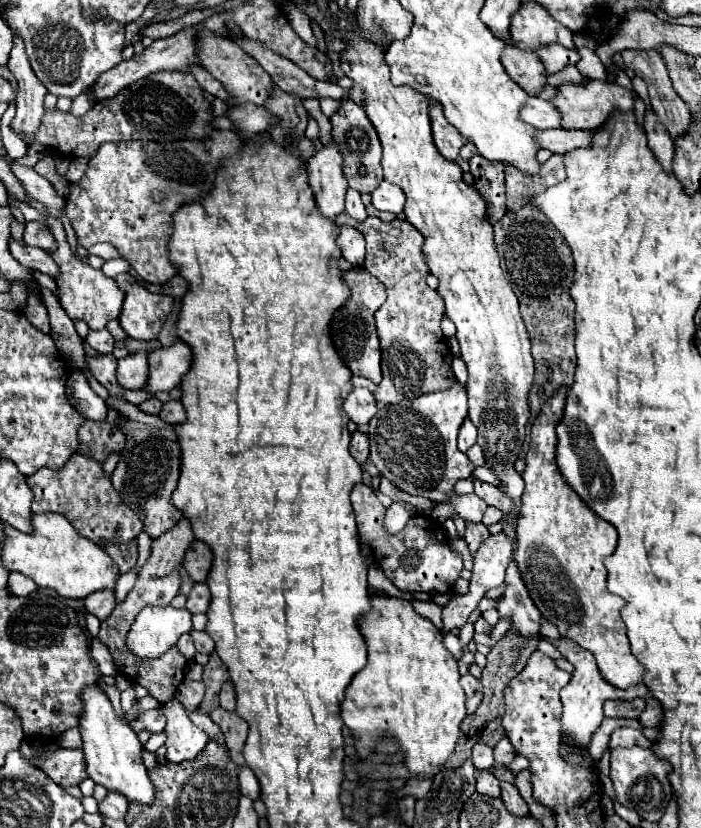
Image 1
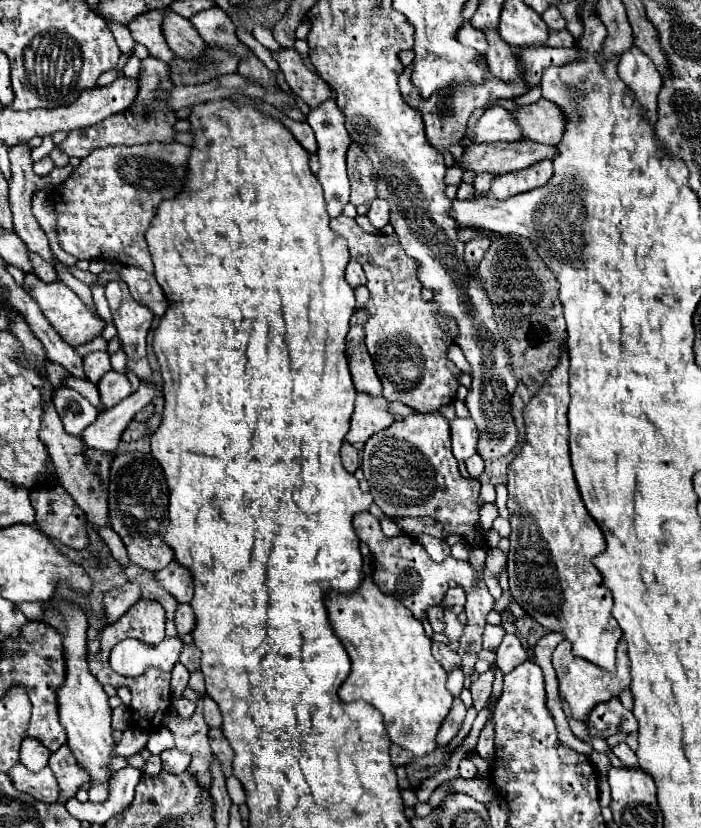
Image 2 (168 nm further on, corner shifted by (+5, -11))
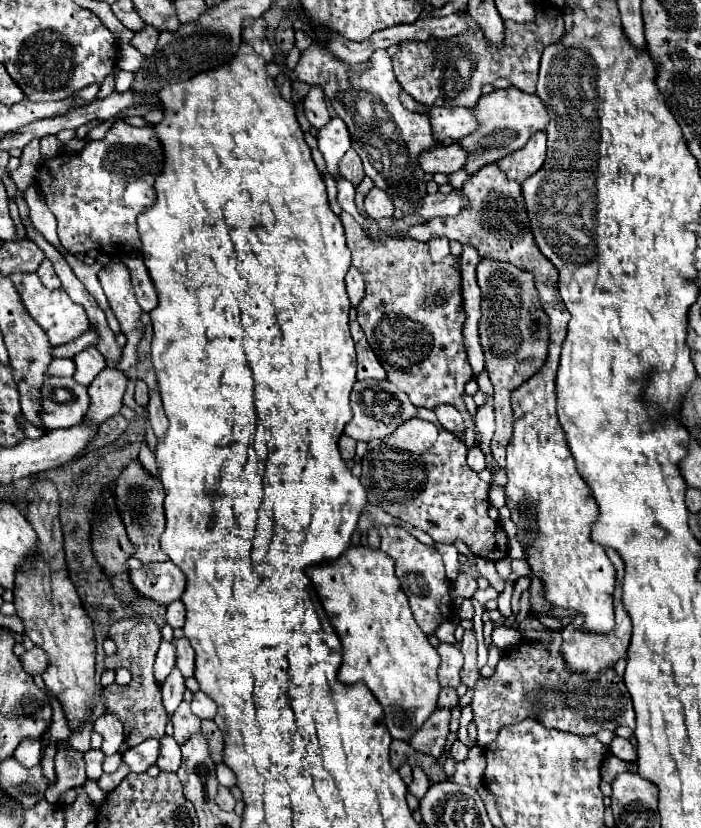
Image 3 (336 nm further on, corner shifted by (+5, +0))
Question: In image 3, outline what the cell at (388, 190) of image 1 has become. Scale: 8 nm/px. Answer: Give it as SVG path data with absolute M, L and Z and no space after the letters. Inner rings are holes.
M374 187L366 199L364 199L364 209L366 213L380 221L380 219L386 219L386 217L394 217L394 205L392 205L392 199L386 191L380 191L378 187Z

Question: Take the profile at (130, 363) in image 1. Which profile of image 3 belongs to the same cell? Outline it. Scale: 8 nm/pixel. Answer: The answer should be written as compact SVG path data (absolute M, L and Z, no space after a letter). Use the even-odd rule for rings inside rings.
M108 367L100 371L100 375L88 387L90 407L82 421L86 425L96 425L96 423L100 425L112 415L116 415L122 407L124 389L126 389L126 375L122 371L118 369L112 371Z

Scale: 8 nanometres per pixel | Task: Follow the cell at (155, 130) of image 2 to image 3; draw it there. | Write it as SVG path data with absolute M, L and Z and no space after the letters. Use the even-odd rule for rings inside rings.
M144 25L144 29L136 31L130 45L136 47L142 55L152 55L154 47L156 47L156 41L158 41L158 29L152 27L152 25Z

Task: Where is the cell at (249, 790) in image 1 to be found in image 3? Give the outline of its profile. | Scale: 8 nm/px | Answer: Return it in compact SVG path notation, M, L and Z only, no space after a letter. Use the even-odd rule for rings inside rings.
M224 763L216 765L216 777L218 777L218 783L224 785L224 787L232 787L232 785L236 785L236 775L234 775L232 769L226 767Z

